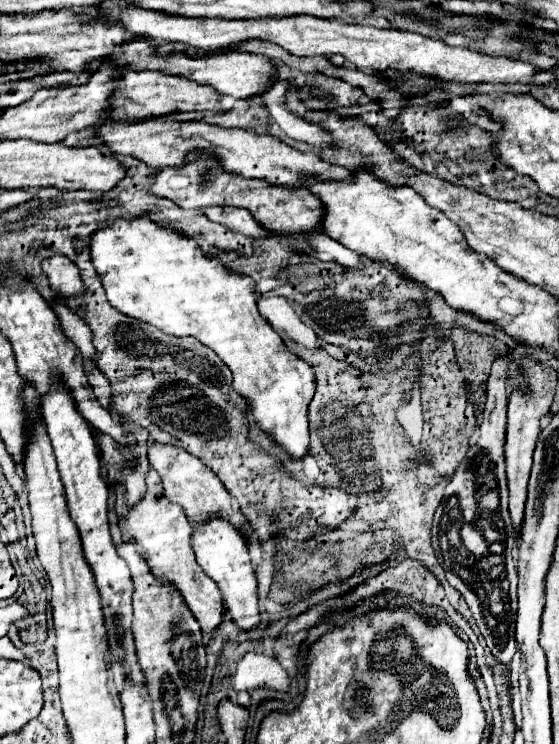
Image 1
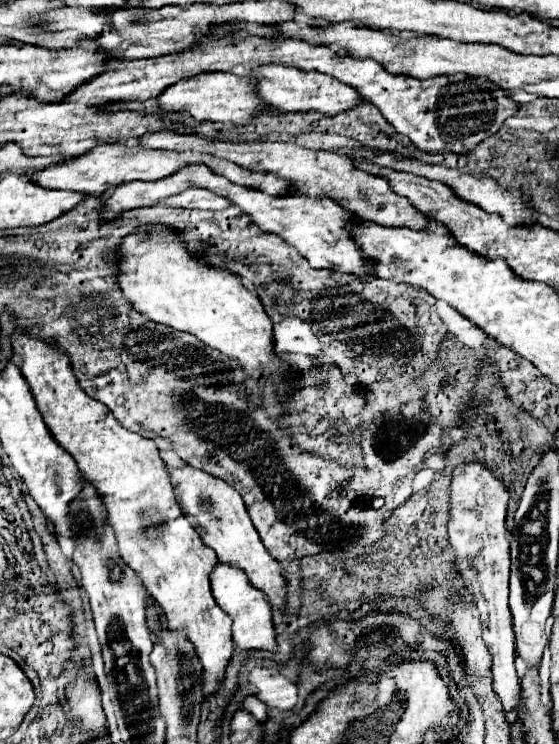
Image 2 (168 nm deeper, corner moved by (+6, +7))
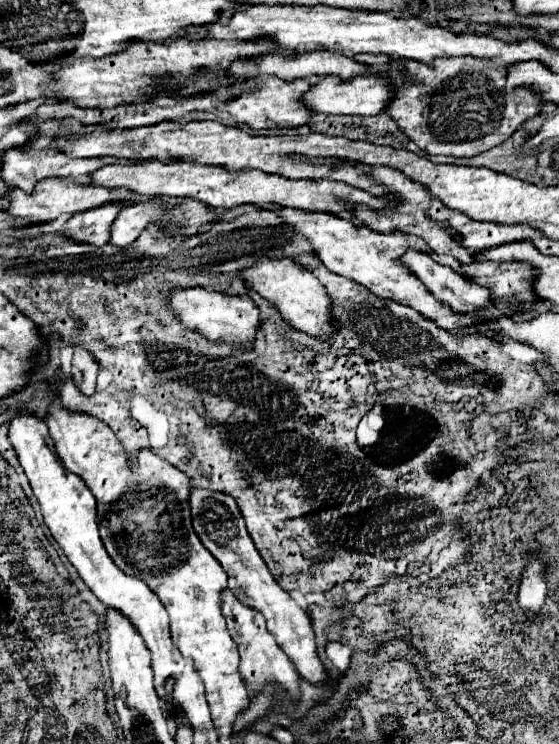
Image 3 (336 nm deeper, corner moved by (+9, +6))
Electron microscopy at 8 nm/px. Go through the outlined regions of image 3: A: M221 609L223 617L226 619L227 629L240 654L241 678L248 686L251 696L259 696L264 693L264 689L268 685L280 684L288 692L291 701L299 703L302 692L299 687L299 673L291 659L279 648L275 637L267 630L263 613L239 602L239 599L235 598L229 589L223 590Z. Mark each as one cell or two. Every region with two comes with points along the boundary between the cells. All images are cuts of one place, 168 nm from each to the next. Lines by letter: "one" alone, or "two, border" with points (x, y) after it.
A: one

